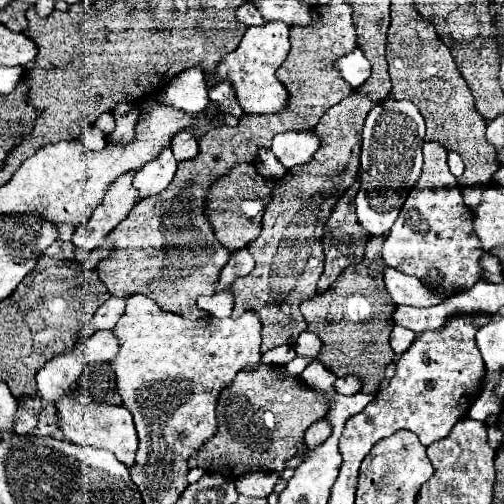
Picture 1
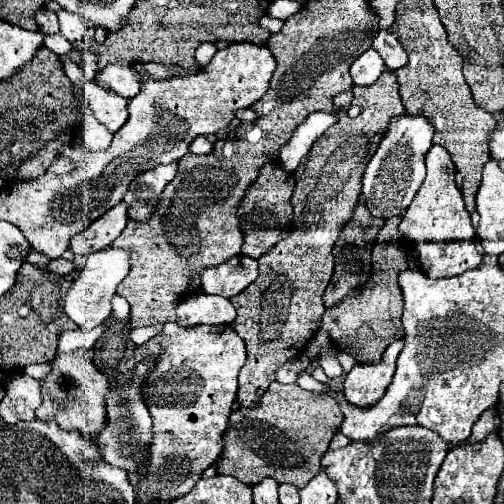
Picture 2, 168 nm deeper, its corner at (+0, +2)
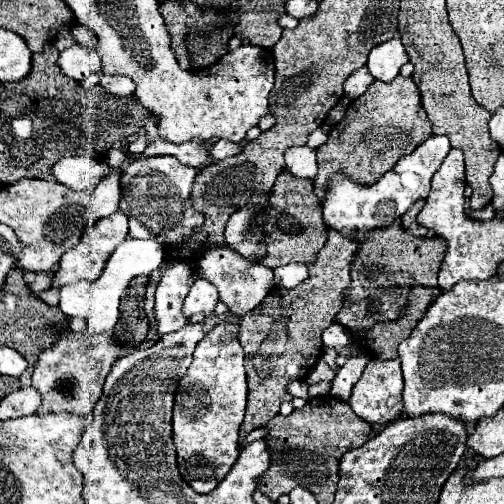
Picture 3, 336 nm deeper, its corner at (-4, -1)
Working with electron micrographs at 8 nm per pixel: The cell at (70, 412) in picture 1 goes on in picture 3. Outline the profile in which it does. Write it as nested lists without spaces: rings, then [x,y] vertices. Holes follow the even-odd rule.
[[[88,330],[64,332],[48,350],[40,352],[38,362],[34,364],[32,386],[42,396],[42,404],[36,408],[36,414],[70,412],[90,418],[94,404],[102,396],[104,380],[118,358],[120,358],[120,342],[116,340],[114,332],[102,332],[102,334],[90,334]]]

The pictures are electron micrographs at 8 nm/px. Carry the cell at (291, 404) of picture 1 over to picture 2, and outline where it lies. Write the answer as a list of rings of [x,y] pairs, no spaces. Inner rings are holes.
[[[274,381],[256,405],[232,409],[224,433],[224,451],[214,463],[216,471],[232,475],[246,485],[274,477],[278,483],[292,483],[300,489],[318,473],[320,459],[338,431],[340,421],[340,407],[330,395]]]

